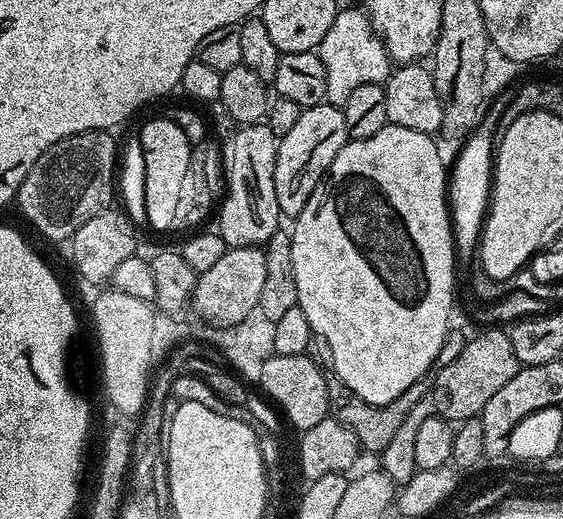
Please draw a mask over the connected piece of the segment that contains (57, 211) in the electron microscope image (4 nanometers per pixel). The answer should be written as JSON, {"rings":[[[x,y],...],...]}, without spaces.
{"rings":[[[90,129],[69,135],[53,147],[49,147],[33,163],[29,175],[21,183],[17,194],[17,206],[27,216],[27,221],[43,237],[51,241],[66,242],[93,215],[103,212],[112,204],[111,196],[115,193],[115,141],[106,129]]]}

